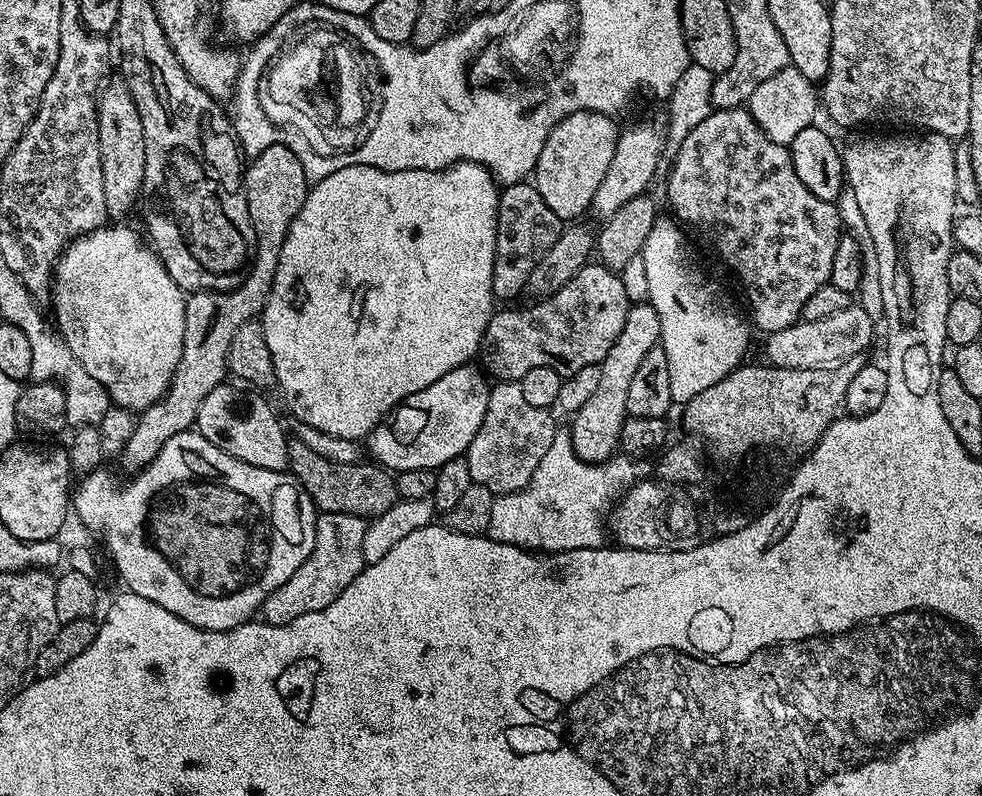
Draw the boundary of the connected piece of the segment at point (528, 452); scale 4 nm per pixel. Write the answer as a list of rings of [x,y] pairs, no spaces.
[[[497,383],[488,393],[486,418],[482,418],[482,426],[478,426],[478,434],[474,434],[474,442],[470,442],[466,453],[472,483],[486,486],[496,496],[523,490],[534,478],[542,454],[554,442],[558,424],[552,414],[547,408],[530,406],[519,383]]]

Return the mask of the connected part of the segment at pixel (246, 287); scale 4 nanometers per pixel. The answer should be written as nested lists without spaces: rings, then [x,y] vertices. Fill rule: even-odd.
[[[287,143],[262,150],[262,154],[251,157],[249,164],[252,165],[244,172],[242,195],[250,214],[250,226],[254,230],[256,254],[252,257],[248,277],[229,292],[201,290],[185,299],[182,358],[178,358],[178,366],[164,397],[136,416],[134,434],[118,457],[118,463],[128,474],[143,470],[154,458],[158,458],[162,446],[166,446],[174,434],[182,434],[195,425],[203,400],[210,395],[210,390],[225,383],[229,375],[228,351],[230,342],[234,342],[234,334],[238,334],[238,326],[247,320],[257,319],[268,301],[286,234],[298,210],[302,210],[306,202],[310,182],[298,154],[294,154],[292,146]]]

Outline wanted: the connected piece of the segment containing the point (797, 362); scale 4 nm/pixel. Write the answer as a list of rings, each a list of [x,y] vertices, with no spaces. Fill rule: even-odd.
[[[859,306],[838,310],[838,314],[830,314],[830,318],[801,318],[795,324],[786,326],[786,330],[778,330],[767,337],[766,360],[774,368],[826,370],[830,366],[838,366],[838,362],[846,362],[846,358],[867,353],[867,348],[872,344],[872,328],[874,322],[870,315]]]

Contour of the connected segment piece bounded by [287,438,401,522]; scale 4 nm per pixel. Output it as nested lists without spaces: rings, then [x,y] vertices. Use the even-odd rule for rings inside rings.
[[[295,438],[289,439],[288,442],[287,471],[300,483],[302,490],[306,490],[317,513],[354,514],[365,522],[371,522],[386,514],[390,506],[401,500],[396,477],[389,469],[375,462],[330,462],[322,458],[322,454],[314,454],[314,450],[306,446],[306,442]]]

